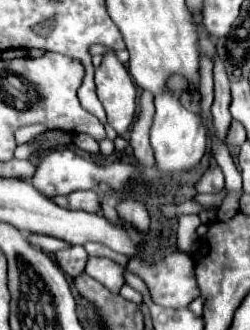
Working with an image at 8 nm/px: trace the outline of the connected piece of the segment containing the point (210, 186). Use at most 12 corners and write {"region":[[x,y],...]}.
{"region":[[209,156],[211,164],[197,182],[197,192],[221,192],[225,188],[223,174]]}

